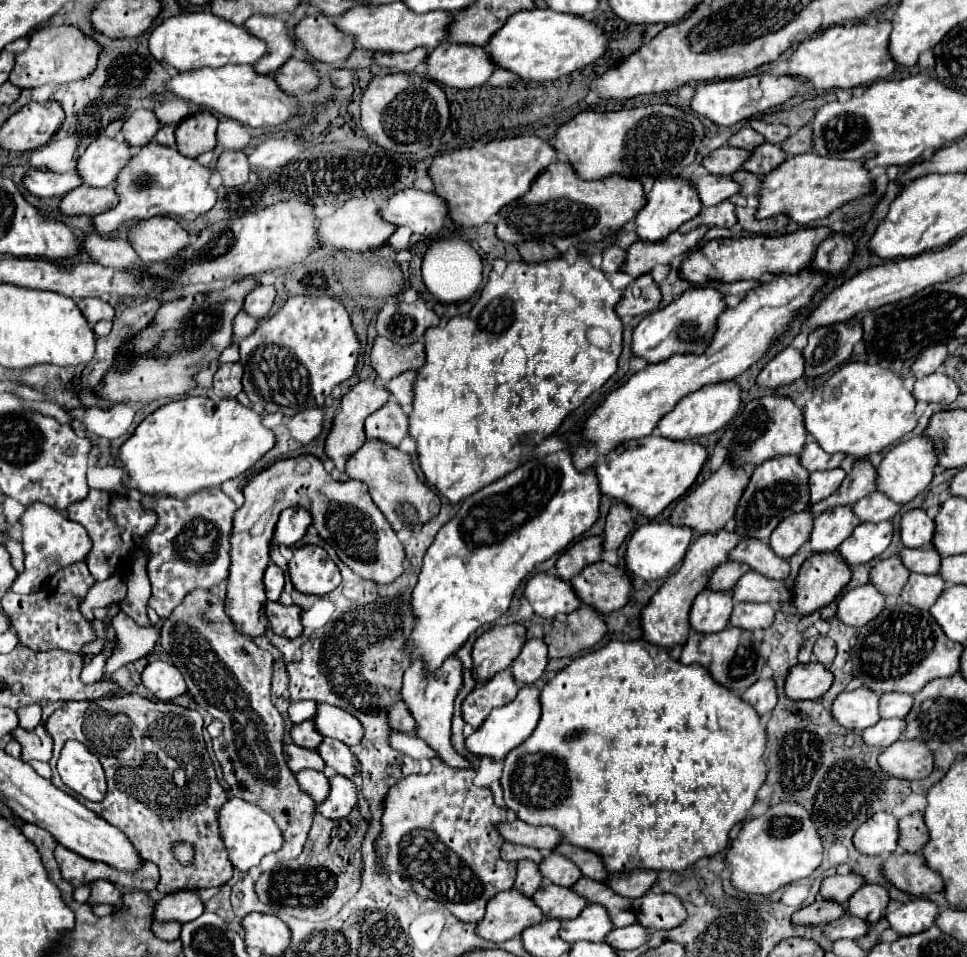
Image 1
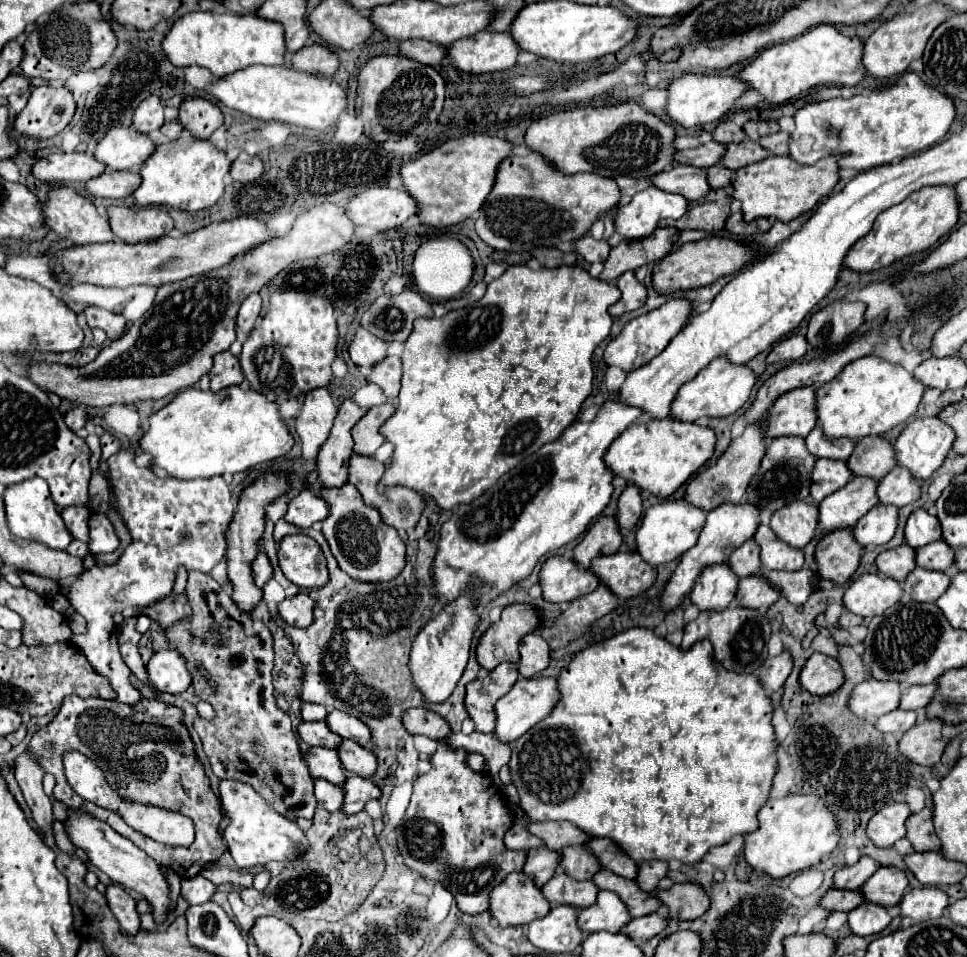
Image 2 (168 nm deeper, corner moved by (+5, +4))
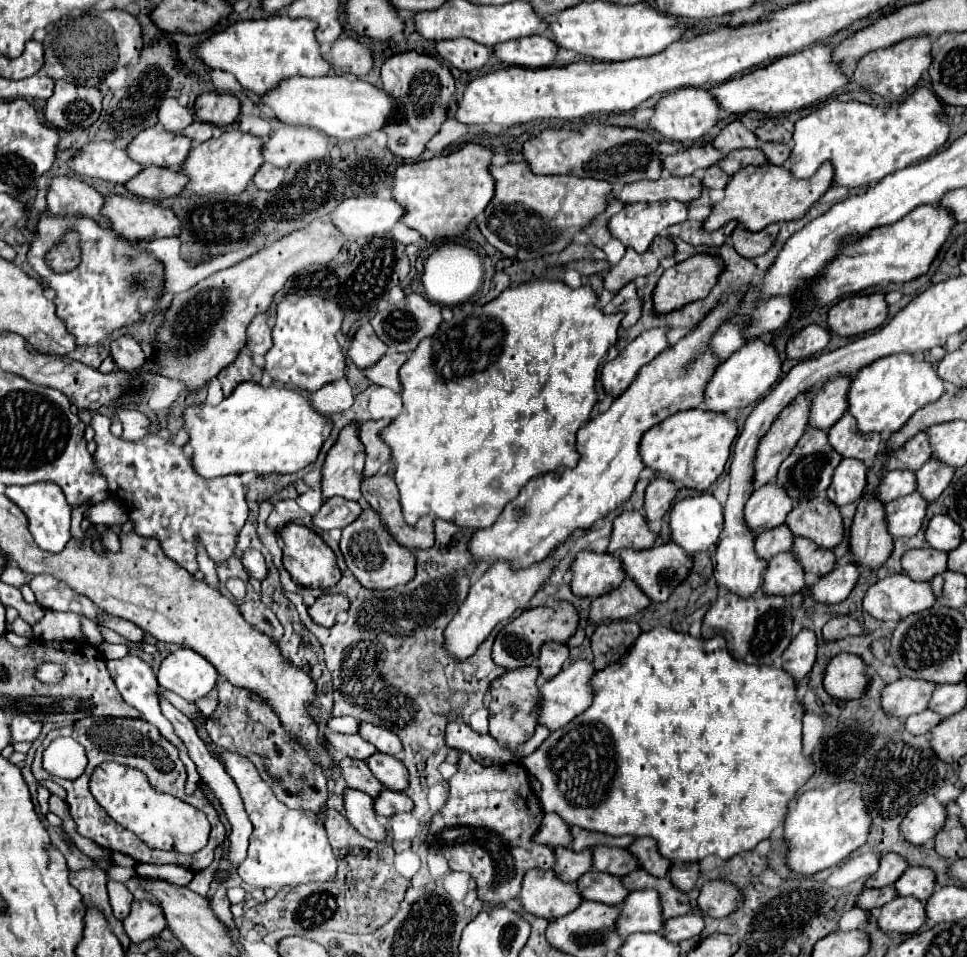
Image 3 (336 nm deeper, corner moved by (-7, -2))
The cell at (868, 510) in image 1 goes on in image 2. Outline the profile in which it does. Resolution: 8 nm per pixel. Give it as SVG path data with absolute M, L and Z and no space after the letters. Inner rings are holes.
M895 466L877 486L879 504L893 504L897 508L919 500L921 482L915 480L905 468Z

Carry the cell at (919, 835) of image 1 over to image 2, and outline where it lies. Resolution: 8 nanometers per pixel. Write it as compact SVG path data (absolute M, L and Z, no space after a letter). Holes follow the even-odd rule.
M923 808L917 814L911 814L909 820L905 822L907 828L907 840L911 842L915 852L925 852L925 850L939 850L937 848L937 834L933 830L931 822L931 808Z

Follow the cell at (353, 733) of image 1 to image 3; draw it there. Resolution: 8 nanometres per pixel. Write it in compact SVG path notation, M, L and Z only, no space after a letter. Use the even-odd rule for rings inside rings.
M363 722L361 728L359 728L359 734L383 754L401 756L401 752L403 752L403 744L401 744L399 736L389 732L389 730L383 730L381 726L373 726L373 724L365 724Z

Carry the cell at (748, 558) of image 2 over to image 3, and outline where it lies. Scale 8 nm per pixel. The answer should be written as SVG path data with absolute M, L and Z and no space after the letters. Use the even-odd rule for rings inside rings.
M781 524L777 528L769 528L769 530L761 532L757 536L755 550L757 550L757 554L761 558L769 560L769 558L773 558L779 552L791 550L793 548L793 538L795 538L795 534L789 530L789 526L787 524Z

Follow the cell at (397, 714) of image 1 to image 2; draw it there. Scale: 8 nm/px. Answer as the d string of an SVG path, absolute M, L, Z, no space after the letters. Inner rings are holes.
M409 708L409 712L405 712L401 720L409 734L423 734L433 740L441 740L449 734L449 724L427 708Z

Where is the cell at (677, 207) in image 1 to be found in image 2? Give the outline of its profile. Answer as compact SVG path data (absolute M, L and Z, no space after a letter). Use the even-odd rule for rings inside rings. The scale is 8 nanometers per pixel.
M647 188L637 192L627 206L619 208L615 218L615 230L627 240L639 240L651 236L663 218L681 218L689 210L689 202L683 196L661 192L659 188Z

